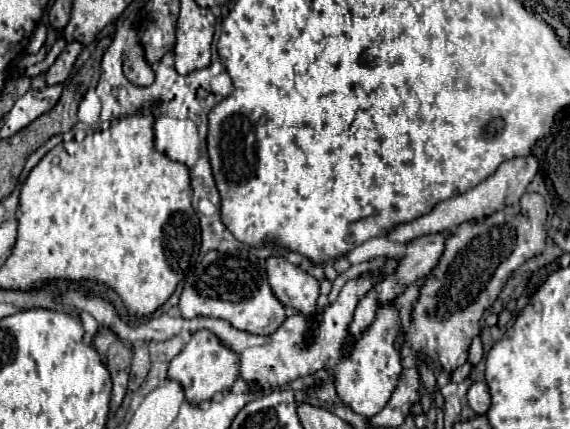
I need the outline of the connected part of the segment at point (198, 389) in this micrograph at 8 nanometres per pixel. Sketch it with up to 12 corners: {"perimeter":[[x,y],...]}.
{"perimeter":[[198,330],[168,378],[200,404],[232,388],[240,358]]}

